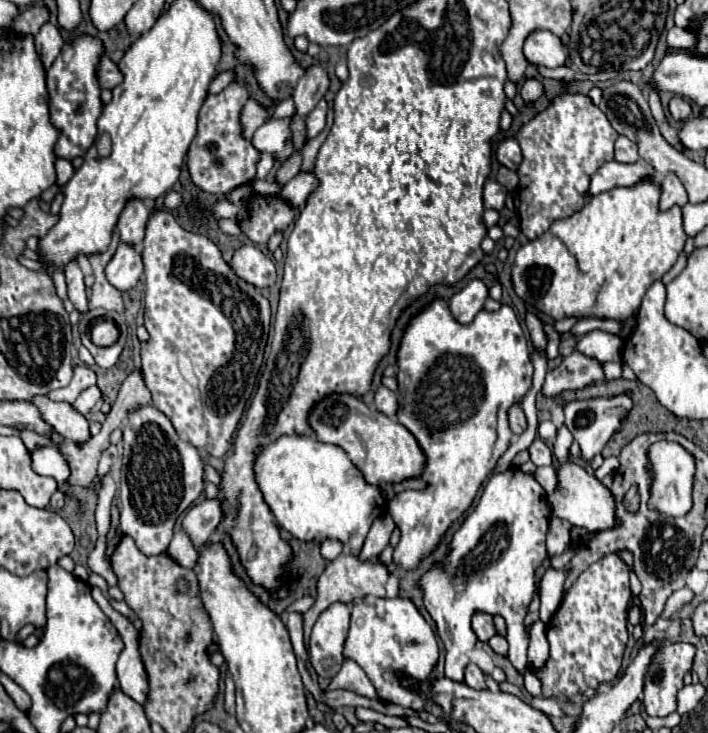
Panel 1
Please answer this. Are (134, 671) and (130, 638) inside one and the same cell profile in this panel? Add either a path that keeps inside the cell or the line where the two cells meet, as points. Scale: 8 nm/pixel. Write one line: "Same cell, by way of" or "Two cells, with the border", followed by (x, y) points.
Same cell, by way of (132, 655)

